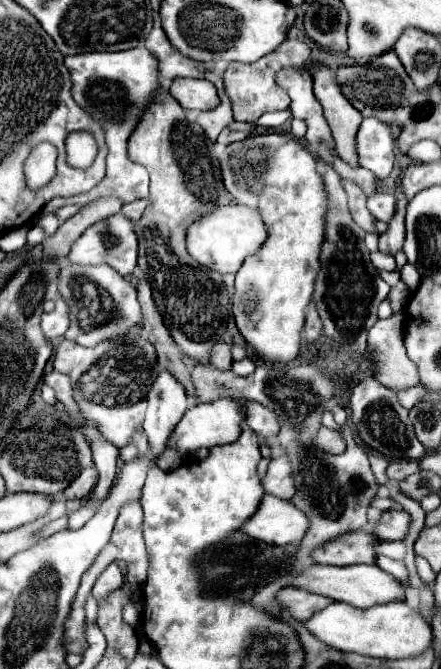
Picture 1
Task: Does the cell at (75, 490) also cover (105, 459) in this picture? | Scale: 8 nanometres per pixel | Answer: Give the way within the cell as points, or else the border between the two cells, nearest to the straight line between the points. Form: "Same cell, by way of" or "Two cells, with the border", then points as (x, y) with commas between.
Two cells, with the border (83, 501), (87, 499), (87, 497), (90, 497), (90, 494), (94, 491), (94, 488), (96, 487), (99, 478), (98, 469), (94, 466)

